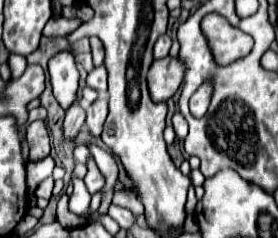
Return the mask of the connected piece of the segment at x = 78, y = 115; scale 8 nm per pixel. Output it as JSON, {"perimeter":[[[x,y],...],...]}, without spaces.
{"perimeter":[[[78,96],[78,100],[66,110],[66,118],[64,118],[64,136],[68,140],[74,140],[74,136],[78,134],[78,130],[82,128],[84,124],[84,118],[86,118],[86,110],[82,108],[80,104],[82,96]]]}

